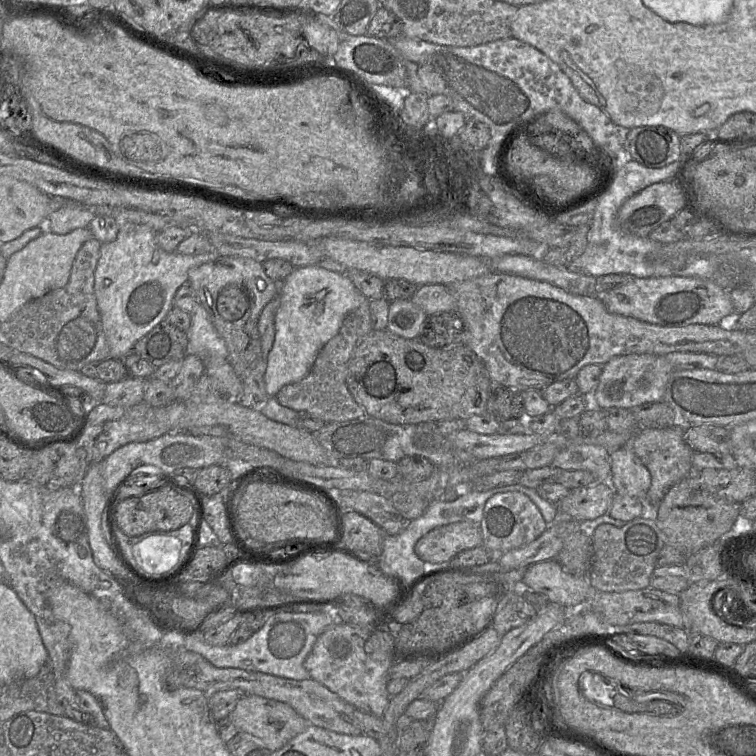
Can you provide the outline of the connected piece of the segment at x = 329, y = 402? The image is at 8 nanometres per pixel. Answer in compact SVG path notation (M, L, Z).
M365 301L345 317L339 332L320 350L310 372L302 380L279 390L275 396L277 401L297 412L310 413L325 423L349 421L367 415L348 390L346 377L348 363L358 341L372 330L369 301Z

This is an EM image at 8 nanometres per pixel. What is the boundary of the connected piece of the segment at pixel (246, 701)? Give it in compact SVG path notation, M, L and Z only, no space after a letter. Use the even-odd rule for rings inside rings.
M246 694L240 699L228 717L237 727L238 732L252 735L271 752L282 748L309 725L290 705L253 694Z

